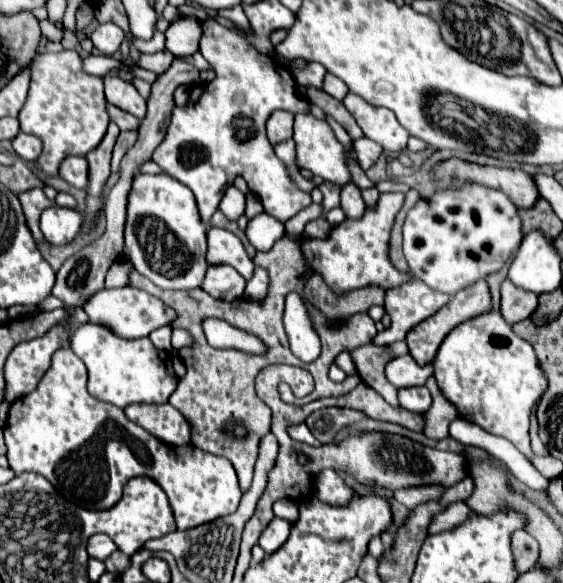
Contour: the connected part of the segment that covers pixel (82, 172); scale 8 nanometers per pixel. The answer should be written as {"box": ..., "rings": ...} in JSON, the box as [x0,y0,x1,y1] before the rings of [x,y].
{"box":[60,156,88,188],"rings":[[[80,156],[66,158],[60,166],[60,176],[76,188],[86,188],[88,186],[88,162],[86,162],[86,158],[80,158]]]}

